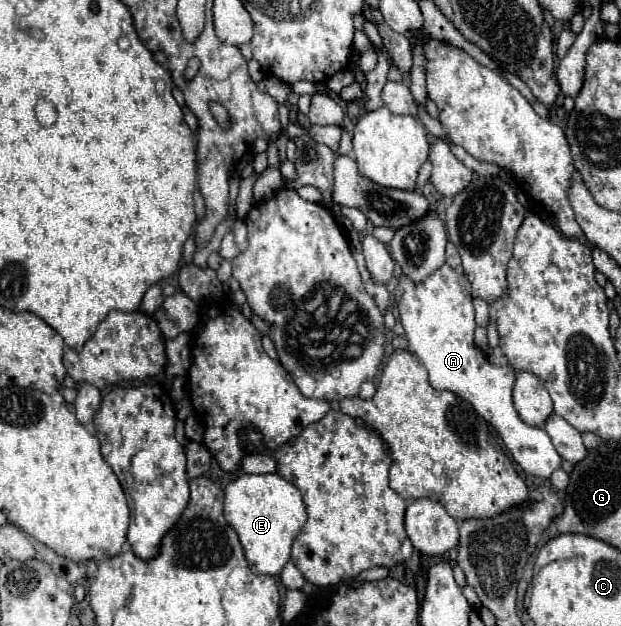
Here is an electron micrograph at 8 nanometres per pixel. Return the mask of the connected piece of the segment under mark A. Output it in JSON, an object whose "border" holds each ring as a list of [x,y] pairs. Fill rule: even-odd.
{"border":[[[444,263],[424,283],[412,283],[406,275],[402,275],[396,285],[396,305],[410,345],[408,349],[426,367],[430,385],[434,389],[452,391],[470,401],[476,413],[498,429],[514,461],[526,473],[540,479],[550,479],[550,475],[560,469],[562,457],[556,453],[548,433],[542,427],[532,427],[518,417],[512,405],[512,387],[516,381],[514,367],[488,363],[484,353],[478,349],[474,341],[476,321],[472,293],[464,273]]]}

